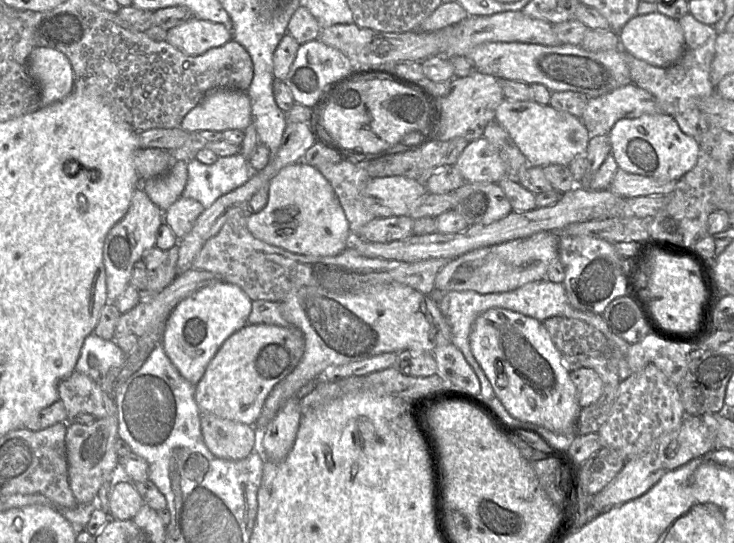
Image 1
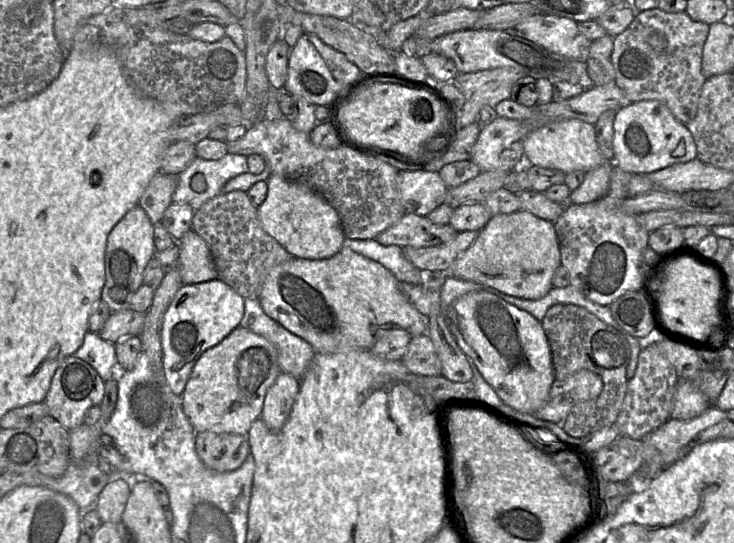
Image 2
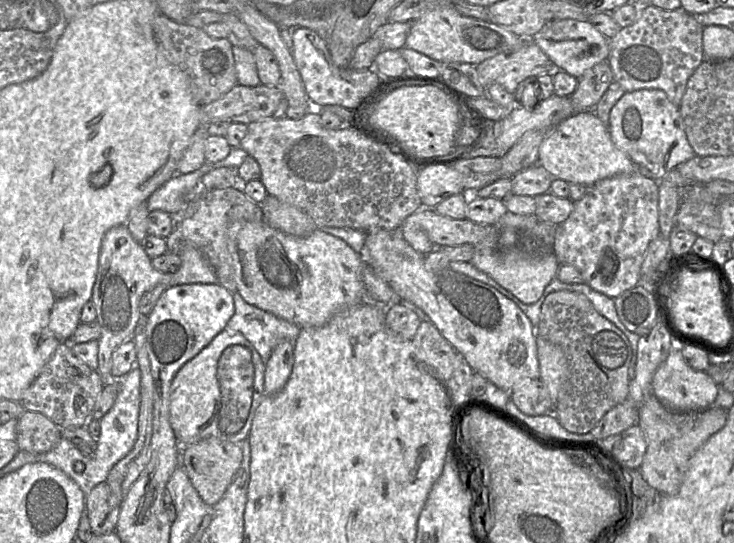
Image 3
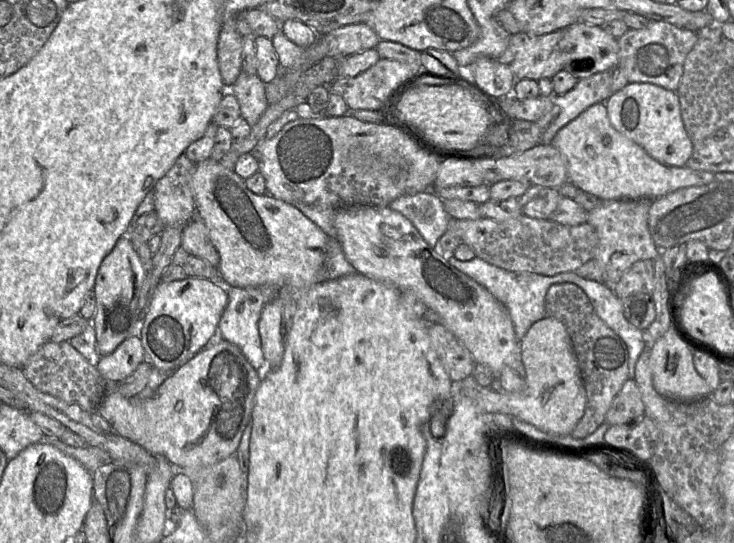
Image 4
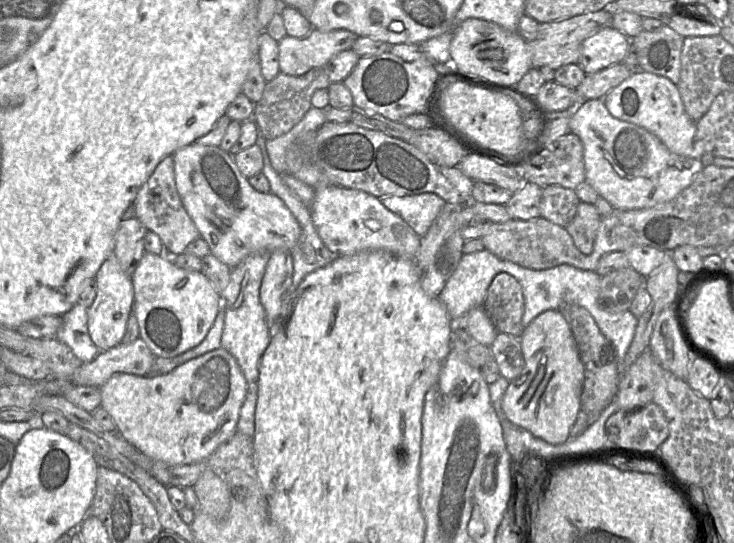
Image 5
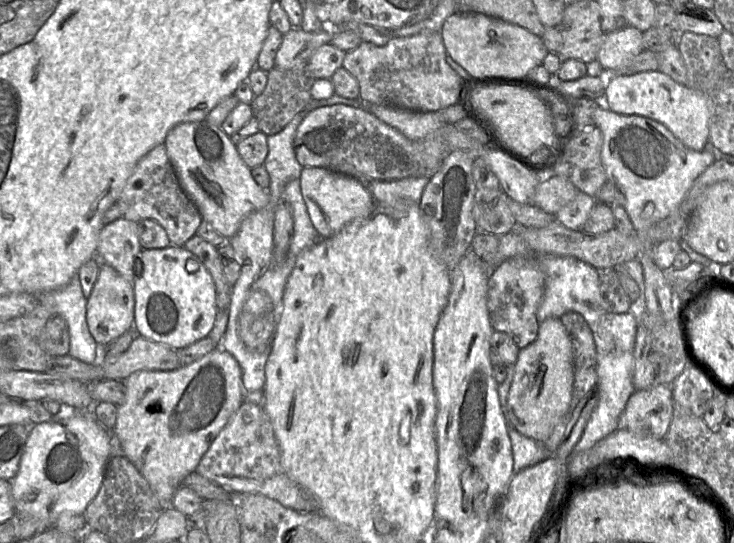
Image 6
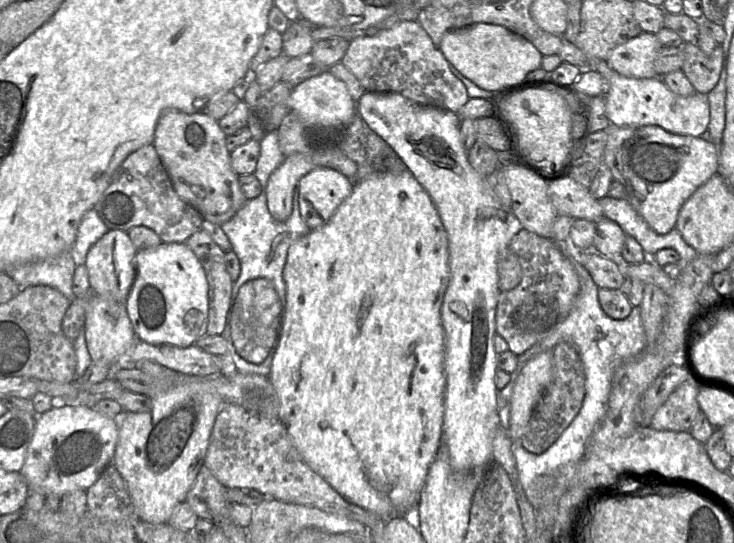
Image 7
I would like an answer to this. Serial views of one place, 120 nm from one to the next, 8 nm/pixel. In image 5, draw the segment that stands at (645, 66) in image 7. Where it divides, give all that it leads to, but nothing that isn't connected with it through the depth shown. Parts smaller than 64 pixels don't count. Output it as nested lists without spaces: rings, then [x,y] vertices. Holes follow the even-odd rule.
[[[605,27],[586,38],[581,46],[579,66],[592,74],[621,63],[630,45],[630,38],[613,27]]]

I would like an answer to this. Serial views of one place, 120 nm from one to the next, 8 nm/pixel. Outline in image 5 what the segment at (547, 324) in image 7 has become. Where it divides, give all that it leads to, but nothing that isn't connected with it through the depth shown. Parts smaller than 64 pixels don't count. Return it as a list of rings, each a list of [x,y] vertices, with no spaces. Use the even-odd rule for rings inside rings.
[[[498,273],[492,280],[482,308],[498,332],[520,337],[524,326],[524,297],[520,283],[510,274]]]

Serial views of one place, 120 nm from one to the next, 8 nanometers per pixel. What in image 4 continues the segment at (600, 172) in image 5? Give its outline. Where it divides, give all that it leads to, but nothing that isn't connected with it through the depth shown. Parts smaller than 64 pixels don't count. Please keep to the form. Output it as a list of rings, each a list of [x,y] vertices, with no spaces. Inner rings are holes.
[[[605,102],[589,107],[561,128],[551,144],[561,152],[566,160],[568,181],[602,200],[638,200],[642,198],[655,200],[678,189],[707,185],[715,179],[715,174],[712,172],[693,170],[686,166],[663,165],[652,158],[641,146],[612,126]]]

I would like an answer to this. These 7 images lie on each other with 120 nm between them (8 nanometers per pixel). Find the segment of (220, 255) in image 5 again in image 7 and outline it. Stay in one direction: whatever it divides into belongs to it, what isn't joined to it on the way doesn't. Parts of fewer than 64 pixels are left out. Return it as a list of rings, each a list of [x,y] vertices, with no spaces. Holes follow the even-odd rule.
[[[166,109],[156,124],[152,141],[176,194],[193,206],[203,220],[218,226],[229,221],[248,201],[240,189],[238,175],[230,166],[225,138],[218,121],[204,111],[189,115]]]

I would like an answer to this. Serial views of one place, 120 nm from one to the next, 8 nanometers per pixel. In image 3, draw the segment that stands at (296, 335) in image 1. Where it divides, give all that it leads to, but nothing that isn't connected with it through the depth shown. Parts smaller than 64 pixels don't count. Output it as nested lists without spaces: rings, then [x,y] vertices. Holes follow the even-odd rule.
[[[224,330],[175,375],[170,389],[170,423],[182,448],[207,438],[241,444],[249,436],[255,412],[265,396],[265,363],[261,356],[241,333]]]

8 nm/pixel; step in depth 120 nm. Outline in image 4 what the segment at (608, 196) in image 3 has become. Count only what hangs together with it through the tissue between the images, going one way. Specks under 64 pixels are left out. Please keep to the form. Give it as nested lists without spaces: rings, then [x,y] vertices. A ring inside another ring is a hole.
[[[651,199],[602,200],[588,212],[587,223],[593,226],[599,236],[594,258],[603,268],[605,284],[615,285],[622,275],[639,260],[654,261],[660,251],[656,247],[648,227]]]

